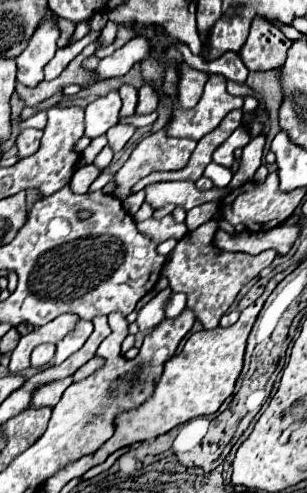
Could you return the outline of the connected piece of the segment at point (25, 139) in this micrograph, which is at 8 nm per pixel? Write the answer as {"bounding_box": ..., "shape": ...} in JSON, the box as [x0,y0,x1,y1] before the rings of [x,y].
{"bounding_box":[16,129,42,157],"shape":[[[24,129],[18,139],[16,139],[16,147],[18,147],[18,157],[30,157],[38,151],[40,147],[40,139],[42,139],[42,131],[38,129]]]}

